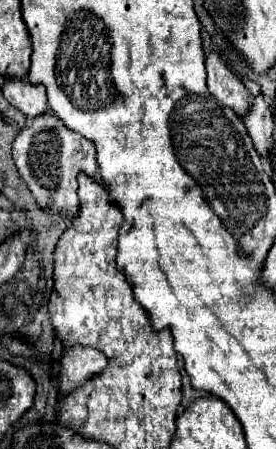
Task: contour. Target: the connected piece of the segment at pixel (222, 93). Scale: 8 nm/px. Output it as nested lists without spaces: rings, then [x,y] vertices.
[[[215,52],[207,54],[205,66],[211,96],[215,96],[221,104],[229,106],[239,118],[247,116],[253,96],[247,92],[243,82],[237,76],[233,76],[233,72],[223,64],[223,60]]]

